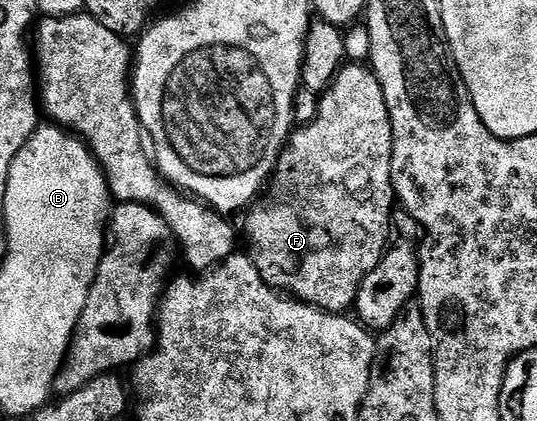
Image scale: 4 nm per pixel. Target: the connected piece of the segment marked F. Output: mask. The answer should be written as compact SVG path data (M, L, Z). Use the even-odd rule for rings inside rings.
M347 63L340 69L335 82L327 92L319 98L319 114L313 123L299 125L287 139L287 146L275 165L275 172L269 181L271 198L267 201L267 209L255 213L247 221L247 245L251 262L257 267L261 279L270 289L284 295L293 295L295 300L312 305L315 309L323 309L327 313L346 314L352 308L359 294L361 283L381 263L383 254L388 252L391 237L391 216L397 210L397 198L393 179L391 178L391 164L393 163L393 127L389 119L389 107L385 103L385 91L381 91L381 83L370 67L363 63Z

